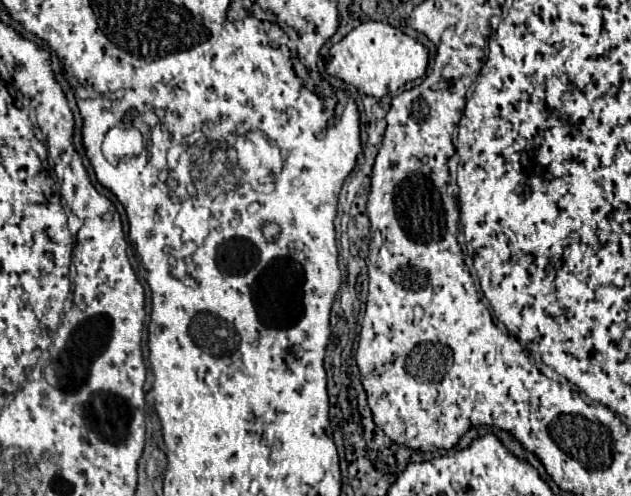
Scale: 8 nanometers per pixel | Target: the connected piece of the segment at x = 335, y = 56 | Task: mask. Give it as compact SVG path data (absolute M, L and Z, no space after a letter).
M385 21L361 23L339 43L335 43L329 49L329 55L331 57L327 61L327 73L343 79L345 83L355 85L359 91L371 97L389 95L403 87L407 81L425 75L429 61L429 49L425 45L421 45L419 41L405 35L401 29L391 27Z

